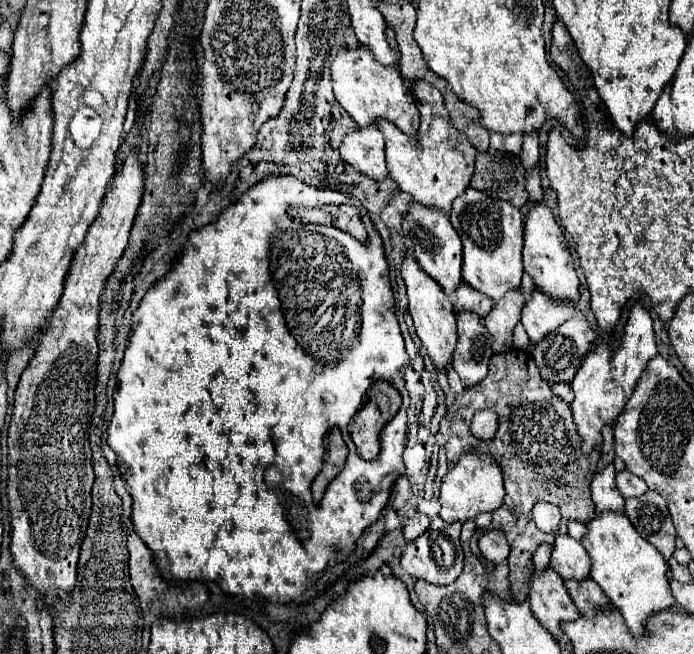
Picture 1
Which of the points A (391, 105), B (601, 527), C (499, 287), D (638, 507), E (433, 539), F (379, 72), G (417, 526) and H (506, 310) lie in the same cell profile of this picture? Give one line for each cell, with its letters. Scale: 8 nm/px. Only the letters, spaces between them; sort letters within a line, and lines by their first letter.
A F
B
C
D
E
G
H

